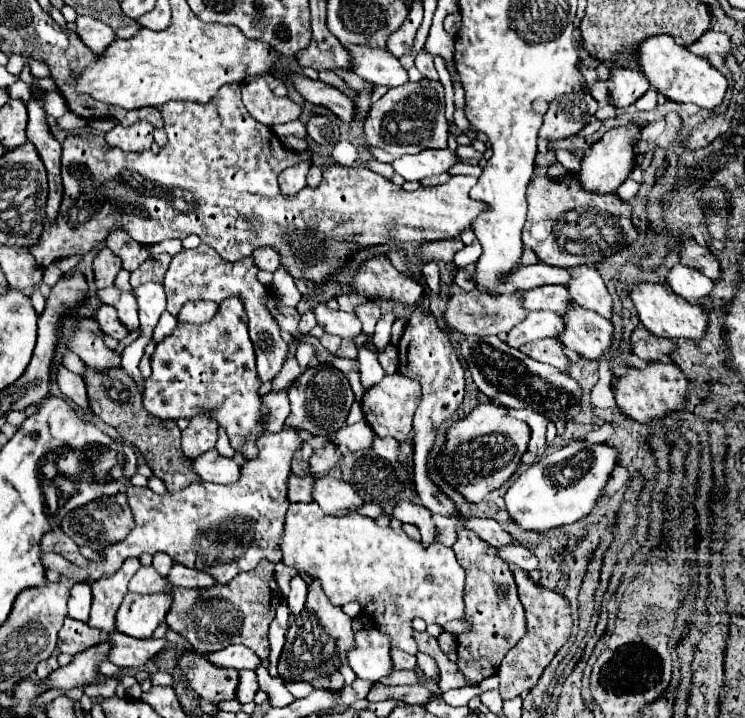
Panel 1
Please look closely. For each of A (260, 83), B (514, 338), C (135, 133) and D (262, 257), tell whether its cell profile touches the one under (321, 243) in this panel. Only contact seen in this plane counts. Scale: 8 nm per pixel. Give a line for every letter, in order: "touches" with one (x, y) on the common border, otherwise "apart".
A: touches (248, 110)
B: apart
C: touches (130, 151)
D: touches (271, 248)

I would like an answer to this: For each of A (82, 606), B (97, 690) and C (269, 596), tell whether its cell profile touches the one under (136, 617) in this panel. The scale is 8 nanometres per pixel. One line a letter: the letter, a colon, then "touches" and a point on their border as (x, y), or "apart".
A: apart
B: apart
C: touches (170, 604)

